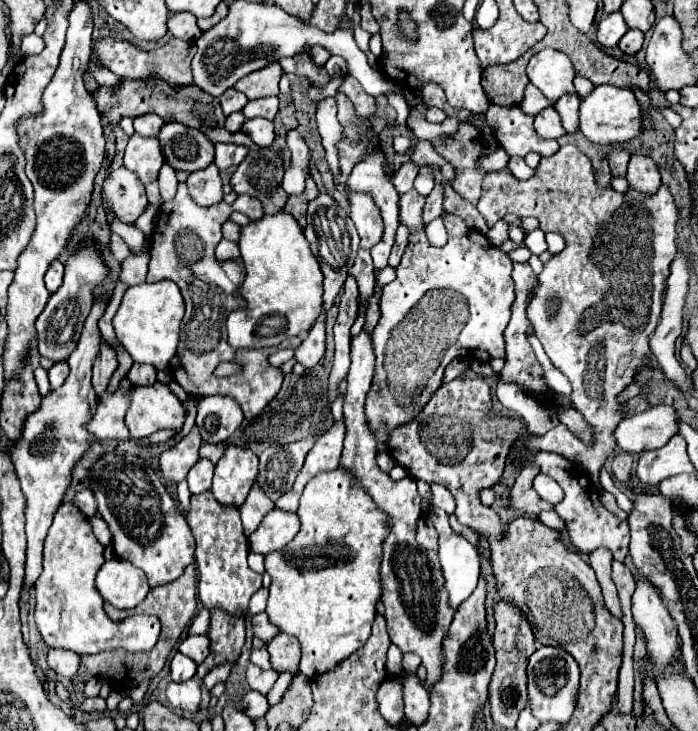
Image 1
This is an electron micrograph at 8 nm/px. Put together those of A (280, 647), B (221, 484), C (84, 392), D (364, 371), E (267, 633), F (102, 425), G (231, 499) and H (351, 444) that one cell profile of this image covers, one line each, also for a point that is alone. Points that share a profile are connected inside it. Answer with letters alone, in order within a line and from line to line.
A
B G
C
D H
E
F

